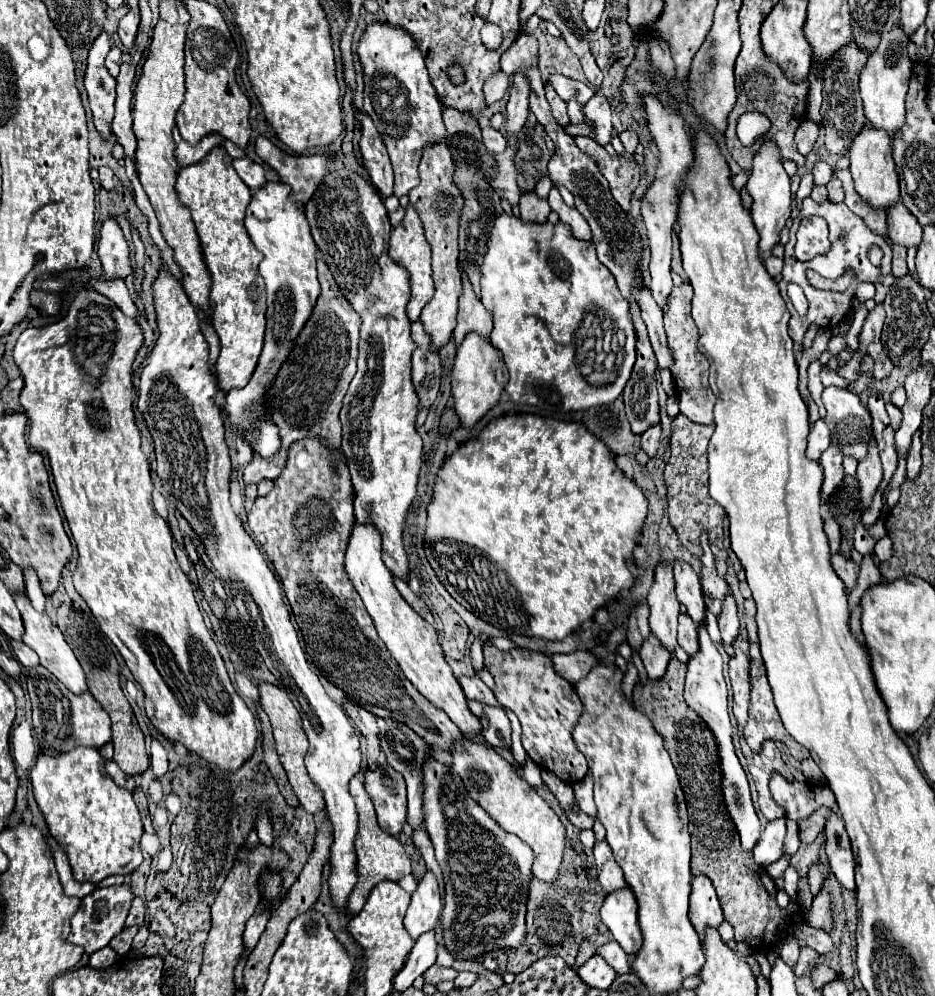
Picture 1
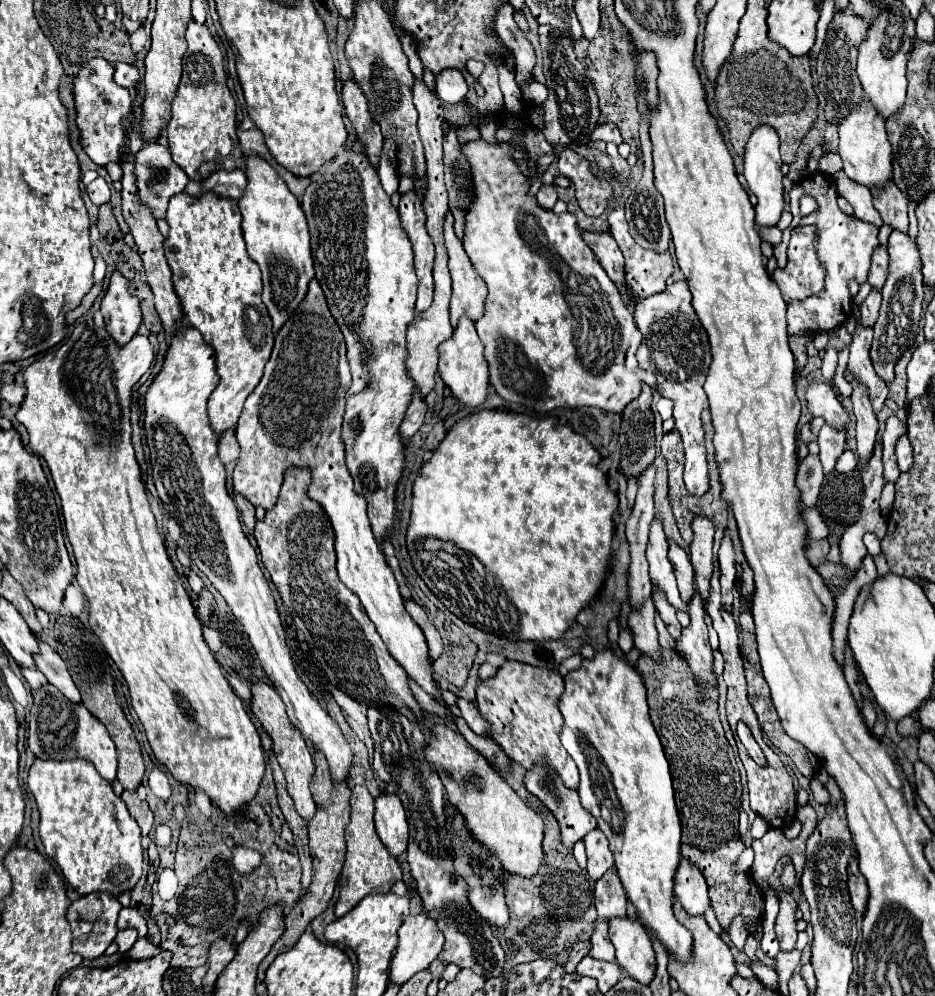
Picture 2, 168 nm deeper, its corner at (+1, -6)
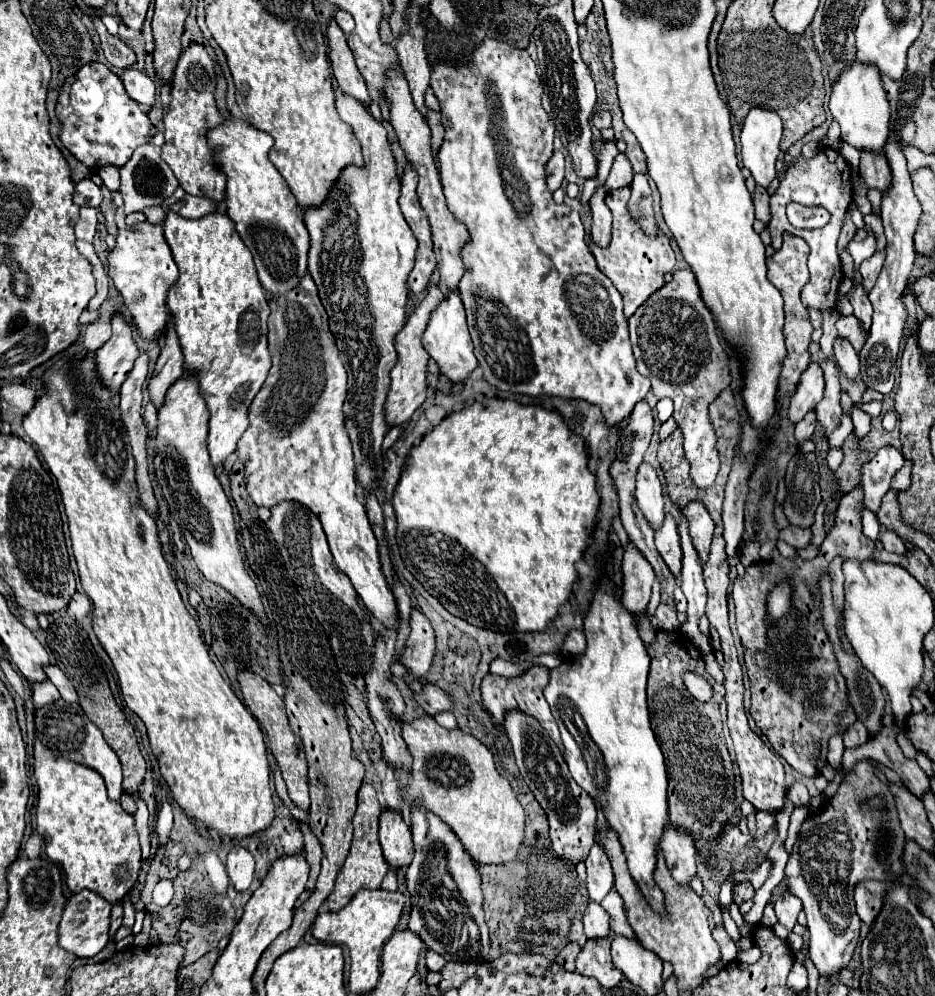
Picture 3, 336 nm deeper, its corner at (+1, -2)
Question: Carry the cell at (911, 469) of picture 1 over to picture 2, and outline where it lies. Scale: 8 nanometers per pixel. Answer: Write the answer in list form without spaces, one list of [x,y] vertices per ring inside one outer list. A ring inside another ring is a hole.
[[[902,436],[896,444],[896,458],[898,458],[898,466],[900,470],[908,470],[914,464],[914,448],[908,440],[908,436]]]

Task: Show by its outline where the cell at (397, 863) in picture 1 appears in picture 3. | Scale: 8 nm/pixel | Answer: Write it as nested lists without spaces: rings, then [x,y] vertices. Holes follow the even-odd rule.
[[[362,784],[360,792],[358,792],[358,808],[356,808],[356,814],[352,818],[354,838],[352,838],[350,854],[348,854],[344,866],[340,868],[340,874],[336,878],[336,886],[334,886],[332,894],[326,898],[330,910],[342,910],[352,900],[352,896],[362,888],[368,888],[368,890],[378,890],[380,888],[380,882],[382,882],[384,874],[388,872],[388,864],[382,856],[382,848],[380,848],[380,842],[378,842],[378,818],[380,818],[380,814],[382,814],[382,806],[376,798],[374,786],[372,784]]]

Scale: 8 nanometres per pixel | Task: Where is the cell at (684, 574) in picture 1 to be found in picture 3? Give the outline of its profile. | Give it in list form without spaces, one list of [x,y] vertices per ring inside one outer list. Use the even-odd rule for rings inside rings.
[[[664,512],[664,524],[656,530],[656,548],[664,558],[664,562],[668,564],[670,572],[678,578],[682,568],[682,548],[680,548],[678,524],[668,512]]]

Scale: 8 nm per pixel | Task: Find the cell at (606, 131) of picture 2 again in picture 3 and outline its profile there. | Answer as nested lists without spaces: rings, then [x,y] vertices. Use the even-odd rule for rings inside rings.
[[[596,110],[596,112],[592,114],[592,124],[594,124],[598,130],[602,130],[602,128],[610,128],[610,126],[612,126],[610,112],[606,112],[606,110]]]

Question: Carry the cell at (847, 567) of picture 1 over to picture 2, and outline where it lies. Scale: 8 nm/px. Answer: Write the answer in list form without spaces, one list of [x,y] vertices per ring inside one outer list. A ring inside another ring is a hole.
[[[810,540],[806,556],[808,556],[808,560],[810,560],[812,566],[820,566],[820,564],[826,564],[826,562],[828,562],[828,560],[826,560],[828,550],[830,550],[830,544],[828,544],[826,540],[822,540],[822,542]]]

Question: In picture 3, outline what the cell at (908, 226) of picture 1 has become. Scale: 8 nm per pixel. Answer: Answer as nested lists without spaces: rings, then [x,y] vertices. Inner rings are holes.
[[[862,152],[860,154],[860,176],[866,180],[870,188],[886,190],[892,182],[892,174],[886,162],[886,156],[878,152]]]

